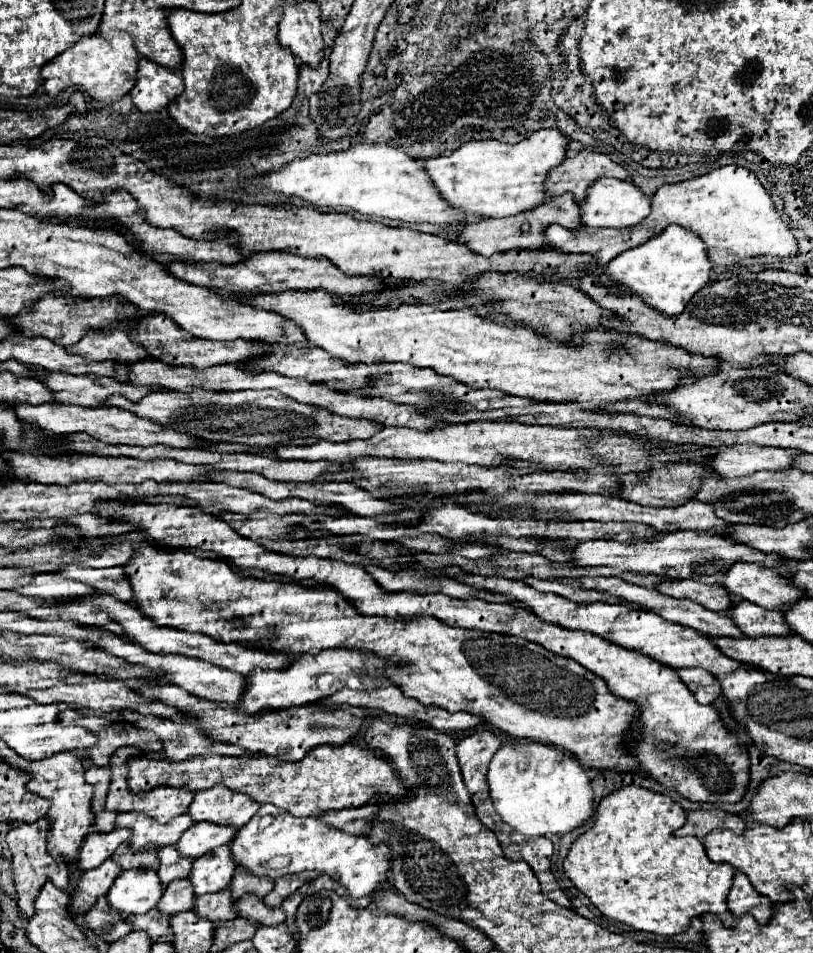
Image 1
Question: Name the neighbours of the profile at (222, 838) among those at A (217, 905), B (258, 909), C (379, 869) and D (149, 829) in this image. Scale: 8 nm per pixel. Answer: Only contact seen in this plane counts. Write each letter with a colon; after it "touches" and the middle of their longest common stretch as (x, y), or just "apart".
A: apart
B: apart
C: touches (233, 837)
D: touches (184, 832)

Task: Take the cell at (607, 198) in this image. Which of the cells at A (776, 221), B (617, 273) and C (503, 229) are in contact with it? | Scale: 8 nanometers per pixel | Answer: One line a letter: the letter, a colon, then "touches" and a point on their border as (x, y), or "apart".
A: touches (623, 228)
B: apart
C: touches (581, 217)

